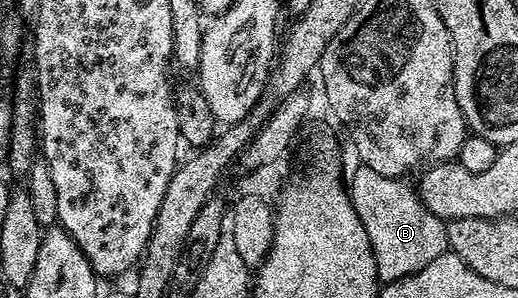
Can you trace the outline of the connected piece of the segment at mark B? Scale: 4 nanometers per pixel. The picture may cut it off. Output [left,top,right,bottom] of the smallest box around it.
[347,164,448,282]

